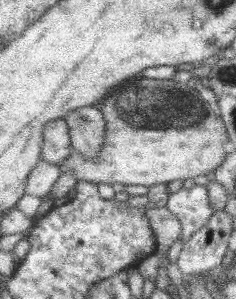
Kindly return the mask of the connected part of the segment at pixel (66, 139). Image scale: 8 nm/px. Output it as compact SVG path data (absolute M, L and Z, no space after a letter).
M66 118L47 125L45 136L44 160L60 165L73 156L72 127Z

